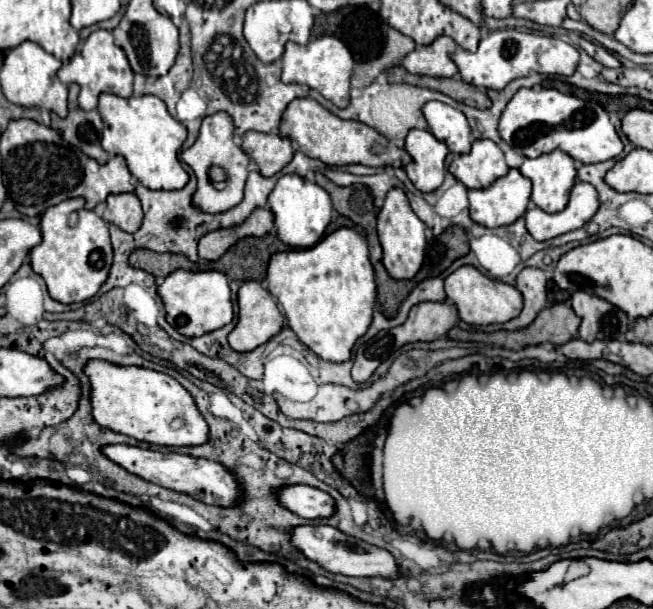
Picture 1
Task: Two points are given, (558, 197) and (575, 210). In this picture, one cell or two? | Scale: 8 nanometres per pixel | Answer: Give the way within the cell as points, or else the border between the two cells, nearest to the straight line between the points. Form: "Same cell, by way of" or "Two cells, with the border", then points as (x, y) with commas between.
Two cells, with the border (536, 206), (542, 209), (543, 212), (546, 211), (546, 213), (563, 211), (568, 204), (572, 187), (576, 182)

